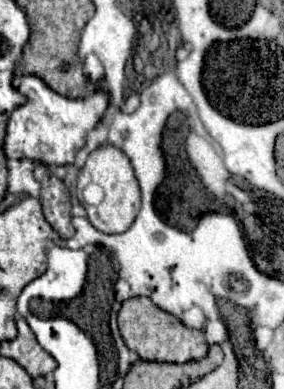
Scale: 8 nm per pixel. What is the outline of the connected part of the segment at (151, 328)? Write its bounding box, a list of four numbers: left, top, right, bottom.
[118,296,208,364]

